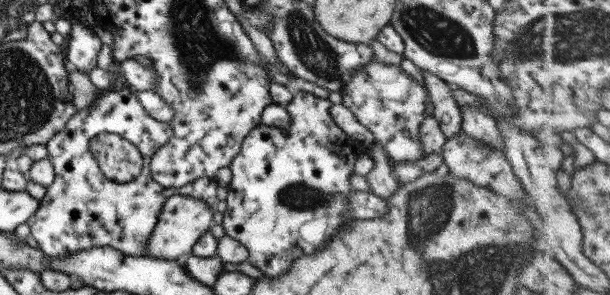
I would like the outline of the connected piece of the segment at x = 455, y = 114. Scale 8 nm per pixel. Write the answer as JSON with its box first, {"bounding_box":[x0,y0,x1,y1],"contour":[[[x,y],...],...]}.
{"bounding_box":[421,69,463,140],"contour":[[[425,69],[421,70],[423,82],[430,95],[430,102],[433,103],[433,116],[439,121],[439,127],[445,135],[445,140],[453,135],[462,132],[461,123],[463,122],[460,106],[454,100],[450,85],[439,78],[439,75],[431,73]]]}

